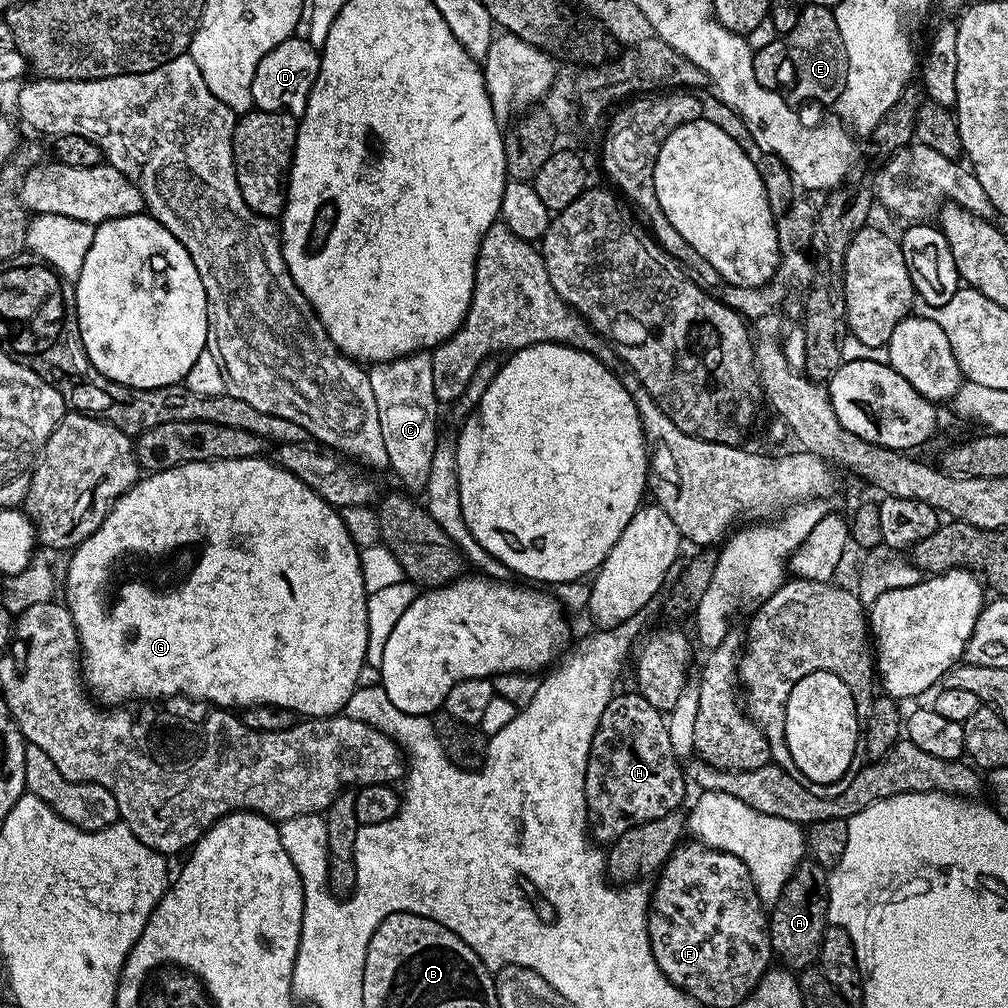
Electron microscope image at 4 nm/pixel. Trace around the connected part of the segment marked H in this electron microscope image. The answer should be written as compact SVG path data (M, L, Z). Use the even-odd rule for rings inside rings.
M631 691L613 695L598 722L588 755L588 827L591 839L600 846L611 845L642 822L654 822L654 818L677 811L684 800L686 772L670 746L665 713L650 706L639 691Z

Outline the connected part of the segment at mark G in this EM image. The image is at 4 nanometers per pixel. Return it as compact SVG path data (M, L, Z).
M255 456L254 458L219 460L218 462L209 462L208 460L206 462L190 462L189 464L180 464L177 468L167 468L161 472L145 475L136 481L135 486L129 492L119 496L114 502L110 514L106 514L102 526L98 526L98 530L94 530L94 534L90 534L90 538L86 538L71 553L72 558L68 562L68 577L65 578L64 582L62 580L62 590L64 586L65 596L63 596L63 599L67 603L70 614L74 618L74 626L78 630L82 653L82 675L87 691L101 705L124 706L129 703L127 700L160 702L156 700L162 699L163 696L189 696L192 699L189 701L200 702L196 700L205 700L208 703L205 705L215 706L220 710L243 710L245 708L253 708L259 704L286 706L286 710L296 713L297 717L300 718L327 718L343 713L347 709L350 698L361 683L360 671L365 670L365 660L367 658L367 598L369 593L365 592L364 583L362 582L360 549L357 548L355 542L350 538L350 534L346 530L346 522L342 522L337 509L325 502L318 494L314 494L314 490L310 490L310 486L306 486L306 482L294 478L294 474L290 474L285 468L281 468L279 464L271 459L268 459L269 461L264 459L260 456Z

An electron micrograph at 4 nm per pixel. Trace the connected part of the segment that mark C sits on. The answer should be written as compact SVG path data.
M428 350L411 352L409 356L397 360L373 364L367 369L367 374L378 402L378 422L382 422L382 442L386 442L391 471L396 471L409 493L423 493L436 453L436 419L440 416L441 408L434 394L432 353Z

